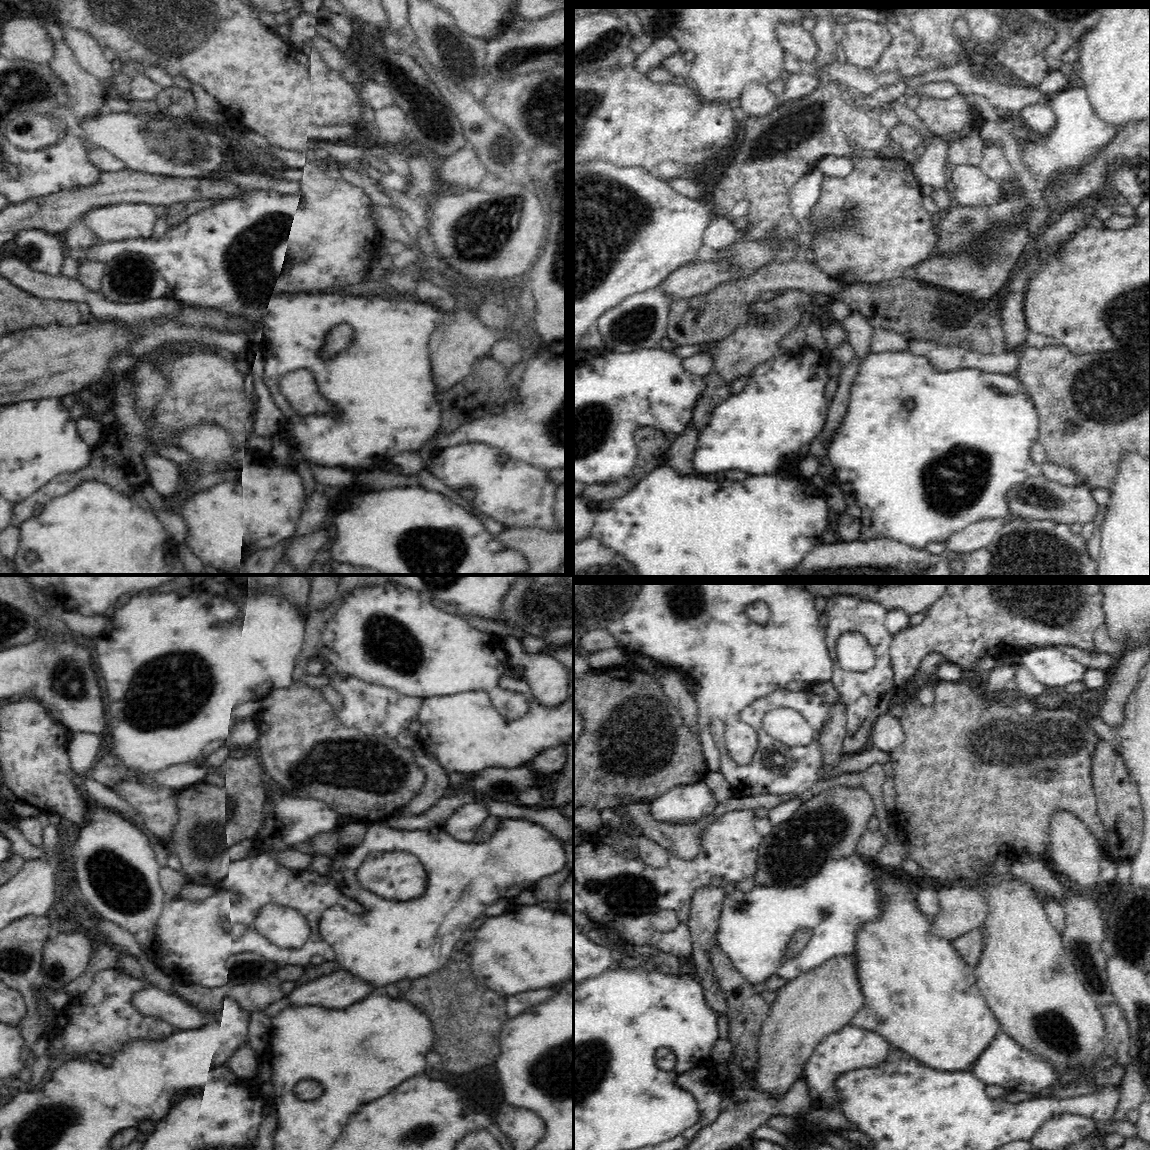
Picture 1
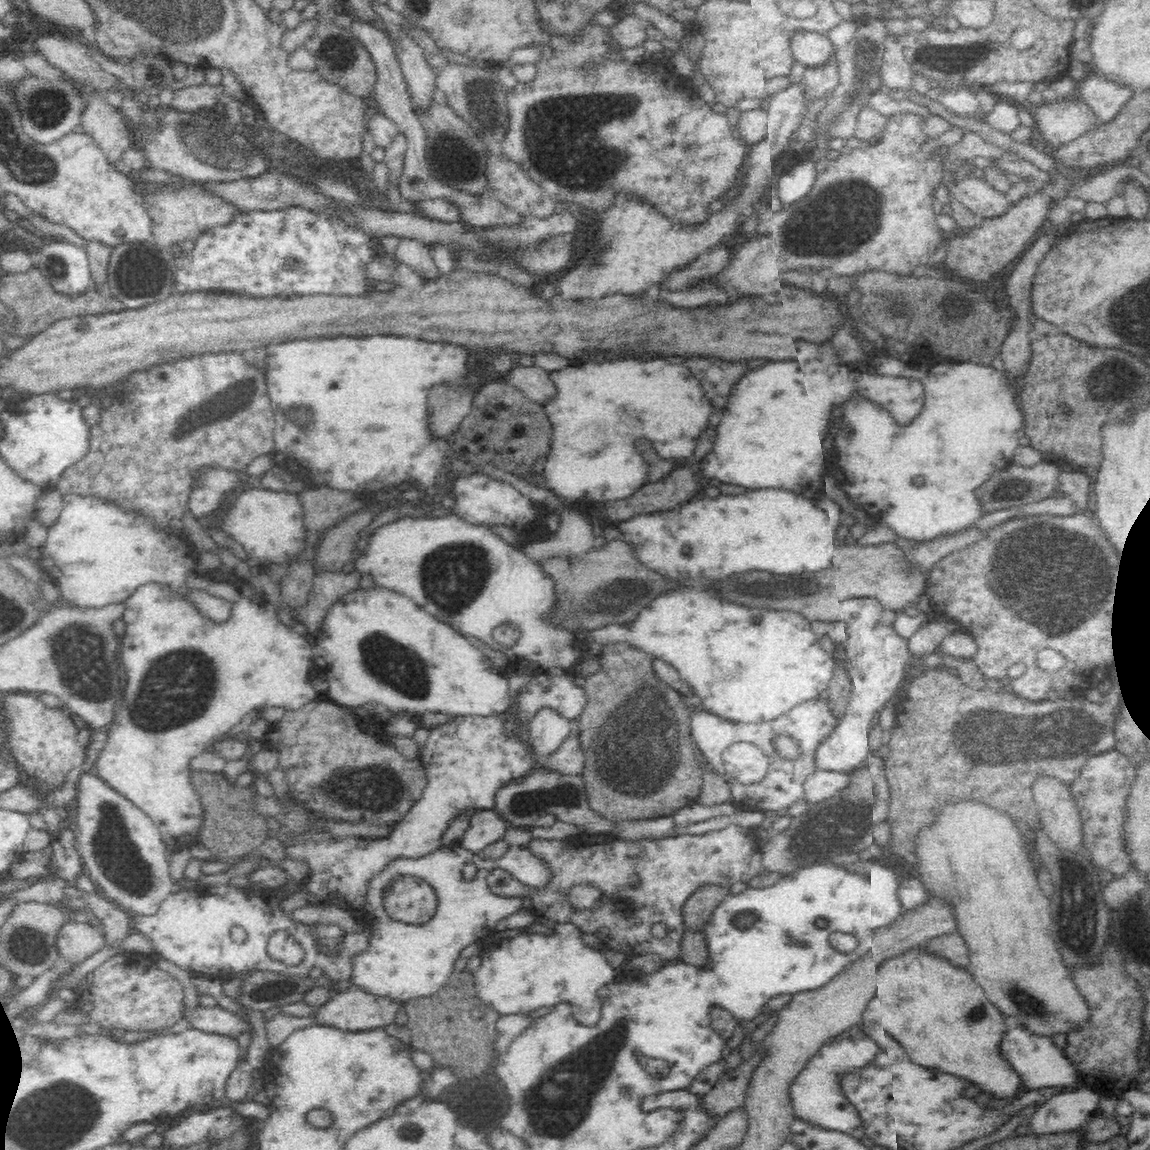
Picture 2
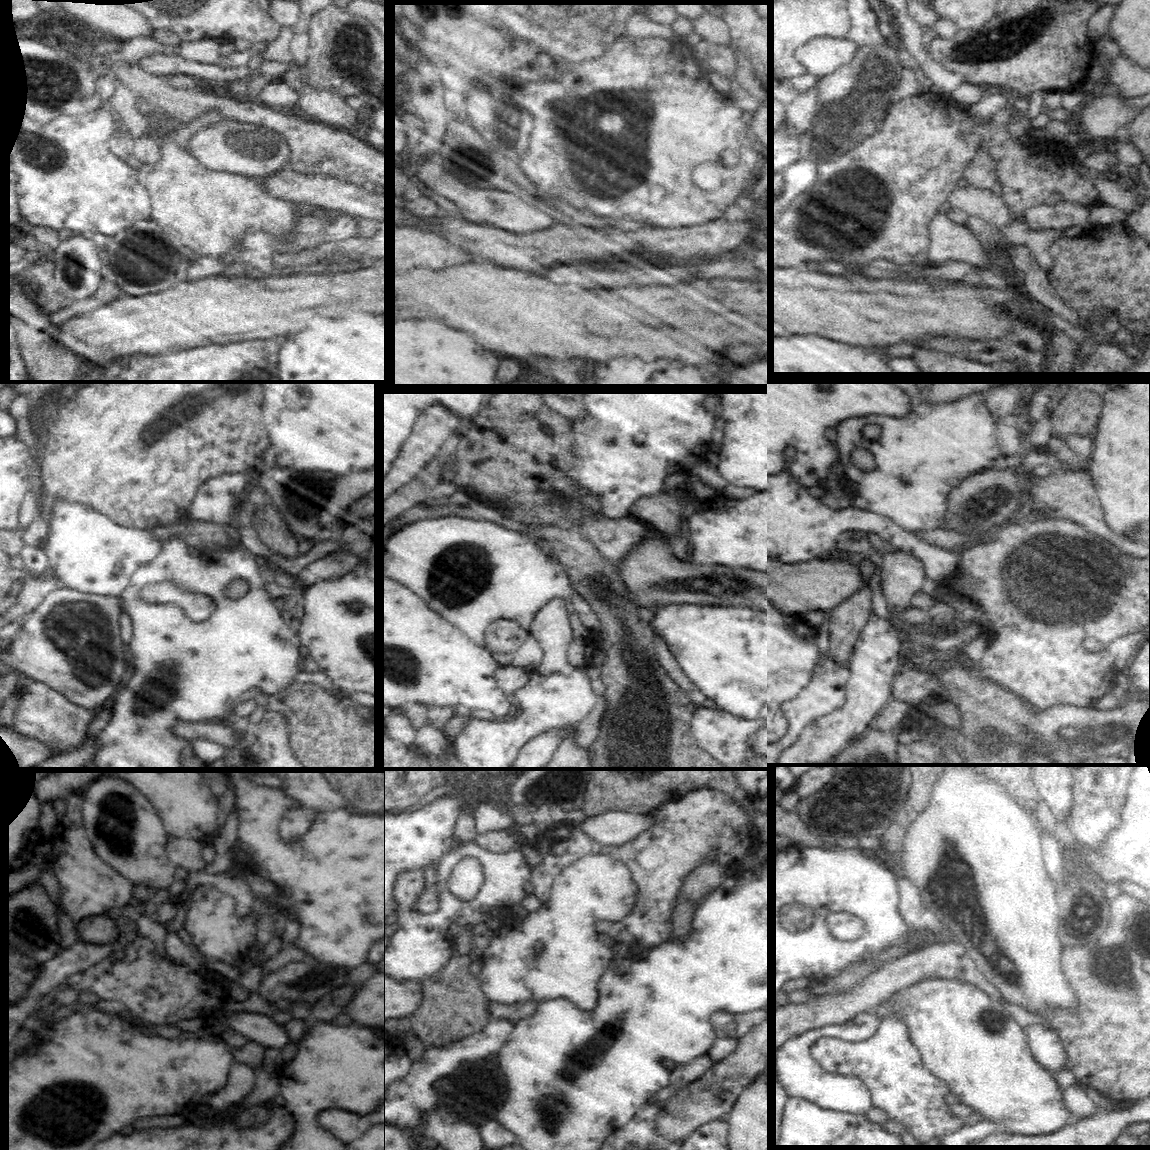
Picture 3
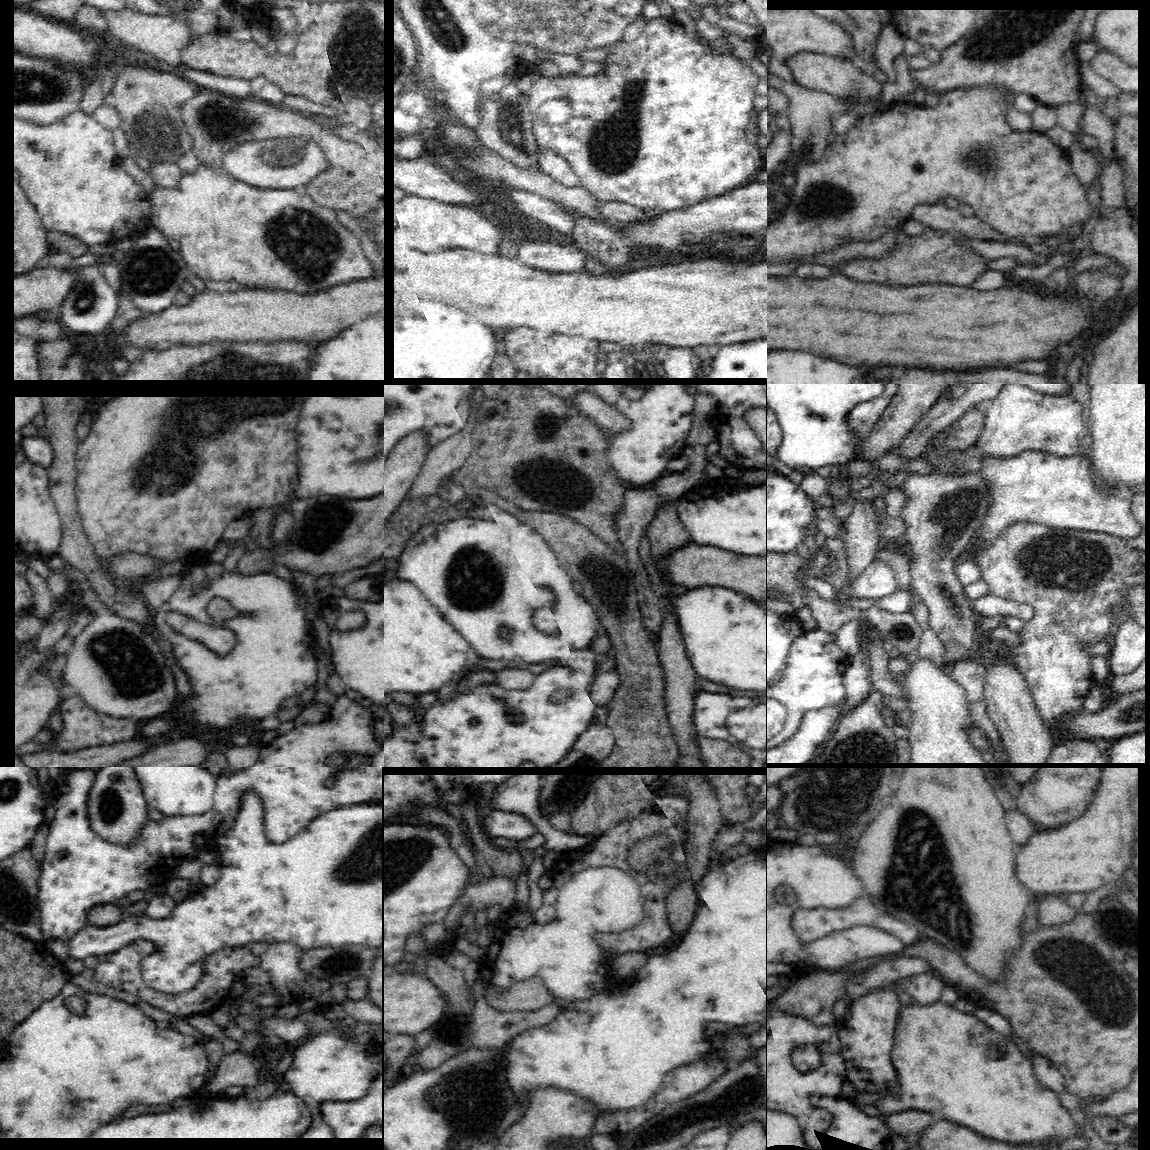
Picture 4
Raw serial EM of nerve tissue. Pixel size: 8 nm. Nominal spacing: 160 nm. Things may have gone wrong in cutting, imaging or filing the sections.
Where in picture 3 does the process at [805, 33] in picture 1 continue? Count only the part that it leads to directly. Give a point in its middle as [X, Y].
[822, 56]

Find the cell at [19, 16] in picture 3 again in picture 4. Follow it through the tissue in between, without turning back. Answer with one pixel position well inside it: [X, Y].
[61, 6]

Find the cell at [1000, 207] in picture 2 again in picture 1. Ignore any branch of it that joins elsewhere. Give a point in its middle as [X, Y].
[973, 186]

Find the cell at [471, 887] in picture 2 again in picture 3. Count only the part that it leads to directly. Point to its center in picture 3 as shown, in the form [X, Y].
[421, 945]

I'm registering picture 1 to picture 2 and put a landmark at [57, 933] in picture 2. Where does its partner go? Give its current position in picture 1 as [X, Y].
[51, 939]

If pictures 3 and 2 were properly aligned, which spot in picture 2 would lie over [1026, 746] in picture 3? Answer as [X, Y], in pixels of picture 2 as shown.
[1026, 740]

